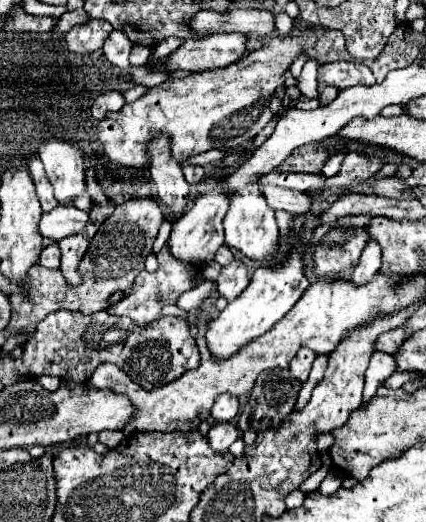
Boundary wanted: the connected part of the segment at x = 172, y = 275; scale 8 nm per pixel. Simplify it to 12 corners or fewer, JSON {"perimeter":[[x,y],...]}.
{"perimeter":[[165,246],[159,270],[141,272],[131,294],[109,306],[143,326],[191,290],[199,266]]}

